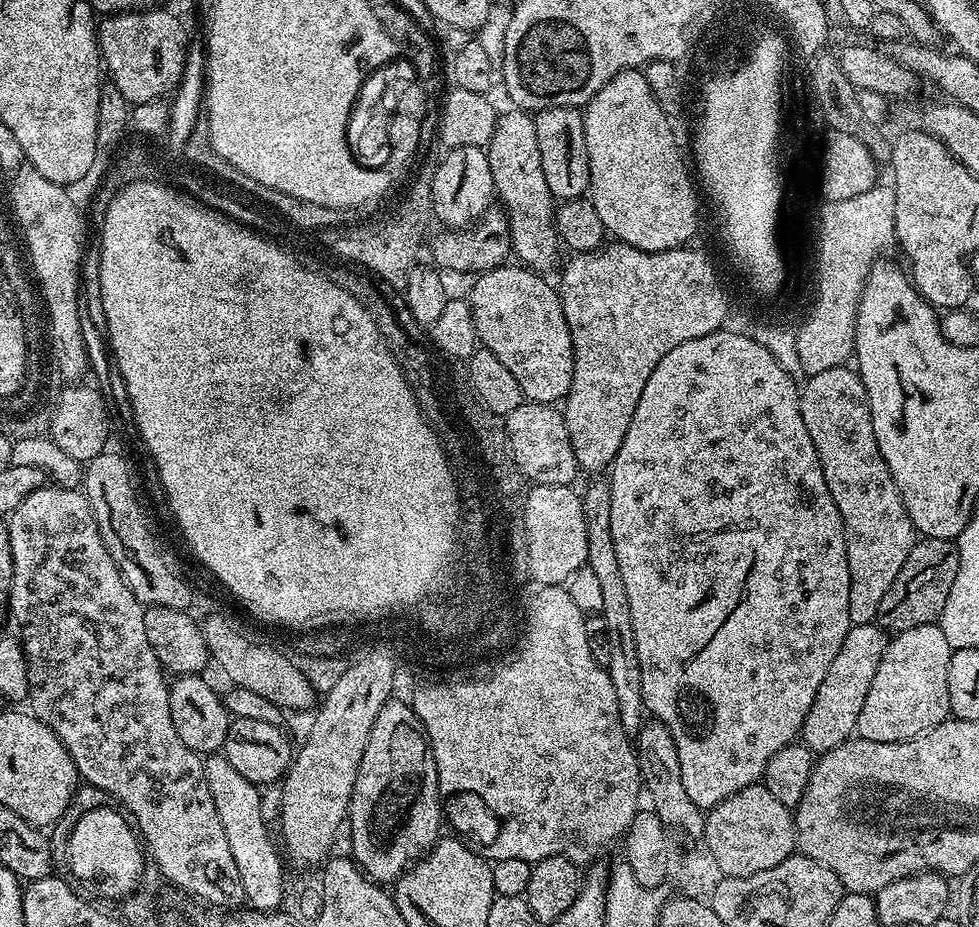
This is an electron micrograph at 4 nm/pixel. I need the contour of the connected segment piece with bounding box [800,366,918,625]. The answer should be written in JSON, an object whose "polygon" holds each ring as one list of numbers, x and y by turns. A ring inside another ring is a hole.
{"polygon":[[841,366,808,376,800,388,800,409,802,422,806,422,806,430,810,430,810,442,814,442,814,450,818,450,822,474,834,498,834,506,838,506,838,514,842,514,850,570,850,622,856,625,875,621,878,606,882,606,882,597,886,590,890,590,894,578,898,578,898,570,902,570,902,562,906,562,916,544,918,533,902,502,898,486,878,450,866,386,860,380,859,371,849,368]]}

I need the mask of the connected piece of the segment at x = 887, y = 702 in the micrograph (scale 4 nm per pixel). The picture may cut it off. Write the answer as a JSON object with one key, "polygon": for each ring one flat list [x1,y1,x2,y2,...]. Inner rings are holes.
{"polygon":[[939,623,895,633,878,662,874,680,870,682,869,694,858,714,855,735,870,742,901,744,949,719,950,682,946,682,946,678,950,675,953,651]]}

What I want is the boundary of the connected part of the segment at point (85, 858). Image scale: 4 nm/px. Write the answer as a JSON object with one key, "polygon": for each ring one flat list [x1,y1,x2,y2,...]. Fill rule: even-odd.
{"polygon":[[92,806,73,826,68,838,68,862,73,874,84,882,96,884,108,898,126,898,138,887,146,856,131,823,115,807]]}

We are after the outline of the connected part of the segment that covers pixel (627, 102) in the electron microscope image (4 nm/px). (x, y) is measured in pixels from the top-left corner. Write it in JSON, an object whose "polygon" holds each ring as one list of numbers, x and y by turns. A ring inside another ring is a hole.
{"polygon":[[643,71,619,72,583,109,586,130,586,154,590,166,588,192,602,226,609,237,638,250,661,252,683,248,696,232,696,196,692,193,694,180,680,161,682,149,674,144,669,117,658,106]]}

